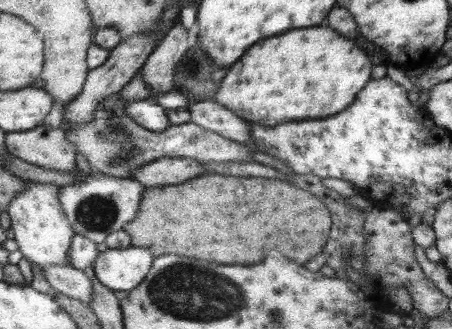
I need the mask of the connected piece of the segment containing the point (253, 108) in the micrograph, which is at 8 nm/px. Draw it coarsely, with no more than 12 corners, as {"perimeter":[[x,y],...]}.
{"perimeter":[[329,26],[259,41],[215,102],[263,127],[345,111],[371,59]]}

